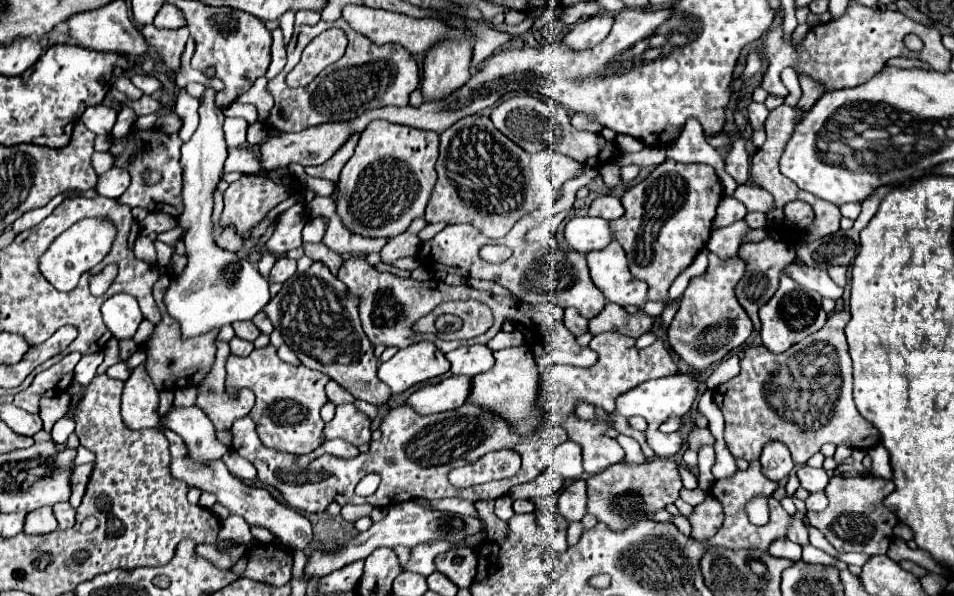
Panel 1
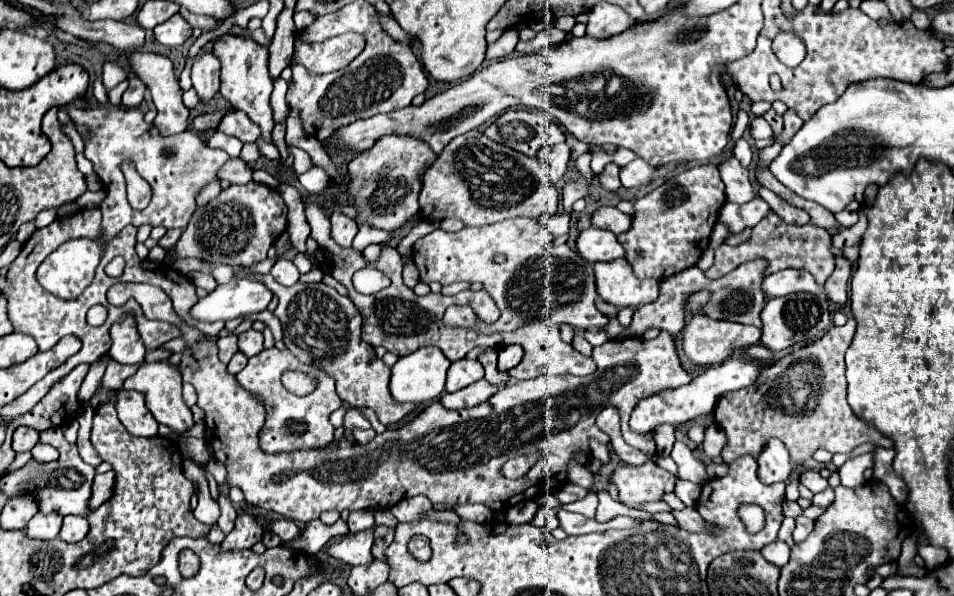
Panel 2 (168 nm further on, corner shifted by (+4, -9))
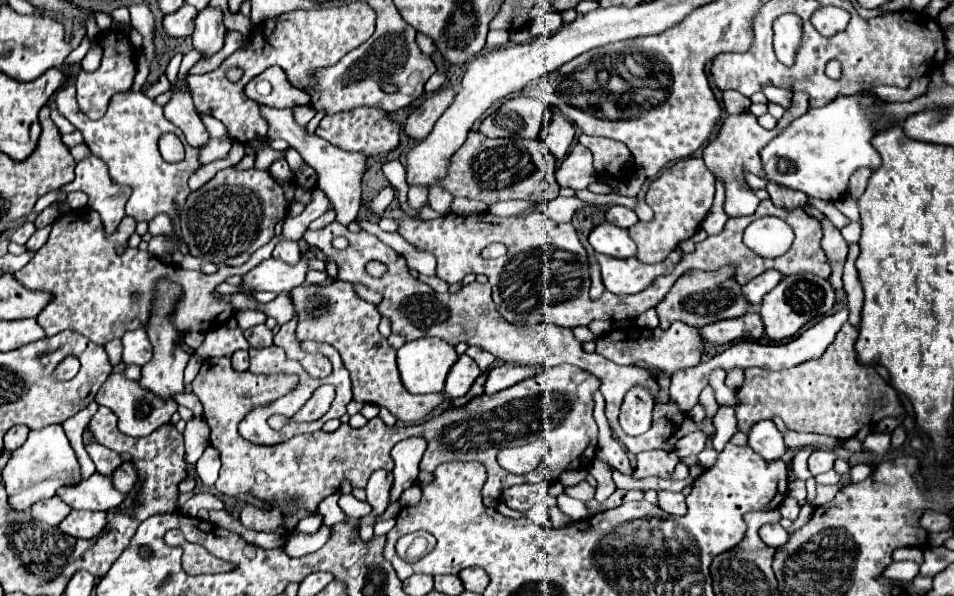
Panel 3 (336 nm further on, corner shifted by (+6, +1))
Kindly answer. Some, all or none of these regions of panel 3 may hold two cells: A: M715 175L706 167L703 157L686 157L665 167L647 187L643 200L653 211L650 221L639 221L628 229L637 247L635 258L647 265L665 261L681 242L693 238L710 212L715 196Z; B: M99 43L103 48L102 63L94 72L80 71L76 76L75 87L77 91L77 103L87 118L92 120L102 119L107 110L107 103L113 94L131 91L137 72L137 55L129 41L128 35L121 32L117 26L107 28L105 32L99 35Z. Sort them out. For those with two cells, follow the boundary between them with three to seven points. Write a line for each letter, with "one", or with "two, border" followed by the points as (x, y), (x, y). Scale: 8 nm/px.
A: one
B: one

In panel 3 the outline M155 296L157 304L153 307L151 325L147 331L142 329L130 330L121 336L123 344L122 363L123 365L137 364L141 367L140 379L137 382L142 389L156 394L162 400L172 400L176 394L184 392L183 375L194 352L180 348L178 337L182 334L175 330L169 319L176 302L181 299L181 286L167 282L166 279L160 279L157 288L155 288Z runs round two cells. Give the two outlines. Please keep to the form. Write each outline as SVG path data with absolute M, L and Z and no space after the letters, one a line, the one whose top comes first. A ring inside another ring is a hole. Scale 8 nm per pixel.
M160 279L155 288L157 304L153 307L150 327L147 328L148 338L153 347L153 356L147 364L141 367L140 379L138 385L150 393L156 394L162 400L172 400L176 394L182 394L185 389L183 375L186 365L194 352L185 350L178 345L178 337L182 334L175 330L174 325L170 323L170 314L181 299L181 286L176 283L167 282L166 279Z
M142 329L130 330L121 336L123 344L122 363L137 364L142 367L153 356L153 347L148 338L147 331Z

